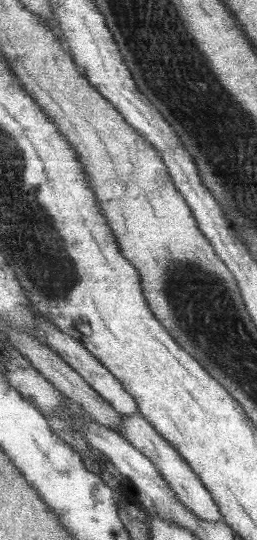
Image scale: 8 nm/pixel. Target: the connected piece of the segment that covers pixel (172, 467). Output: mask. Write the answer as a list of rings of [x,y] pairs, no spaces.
[[[137,412],[134,416],[124,416],[123,426],[120,433],[132,444],[136,449],[146,454],[150,461],[161,470],[162,477],[169,482],[169,486],[177,494],[177,498],[192,512],[204,521],[218,523],[223,521],[221,509],[218,507],[217,501],[214,501],[213,494],[202,483],[201,477],[190,467],[185,457],[162,437],[161,433],[154,429],[154,426],[142,416],[142,413]]]

